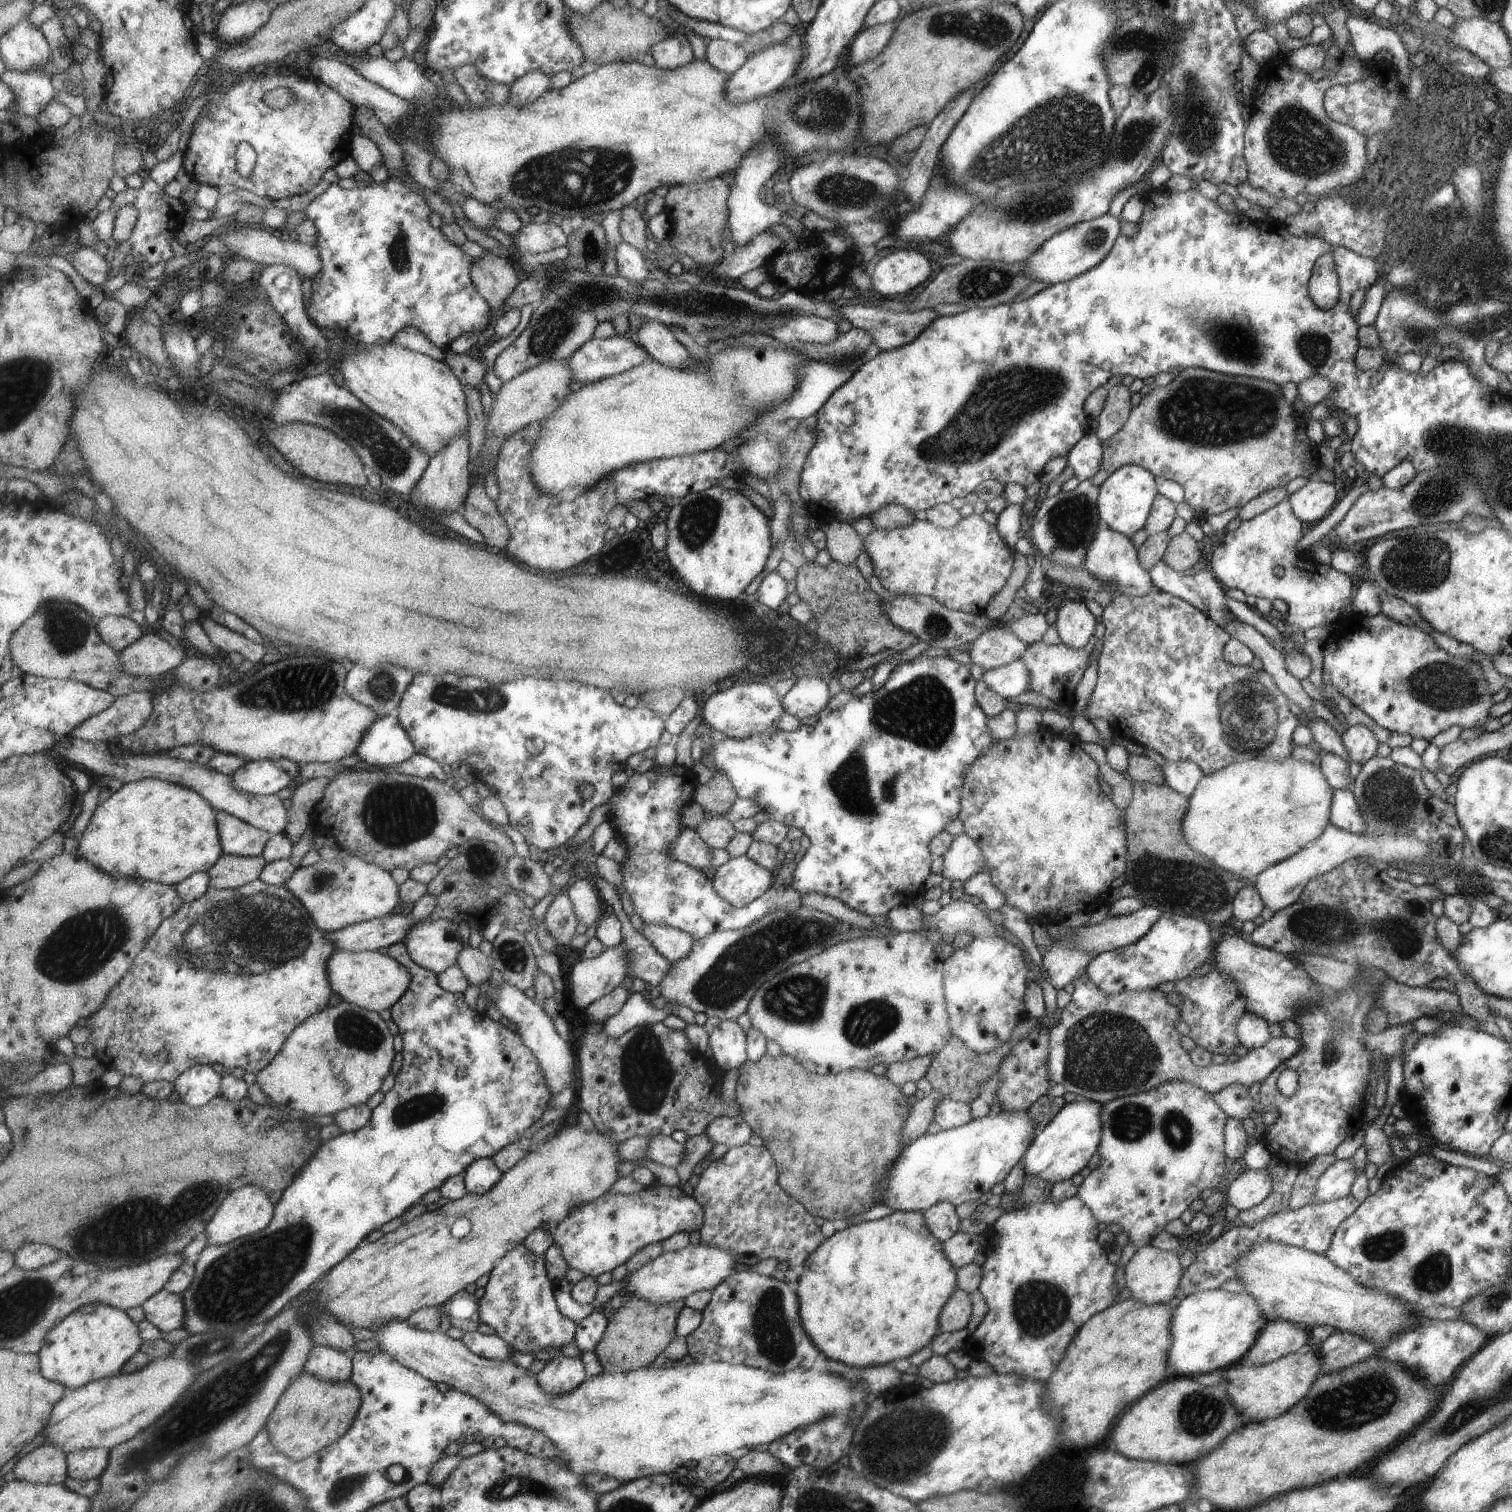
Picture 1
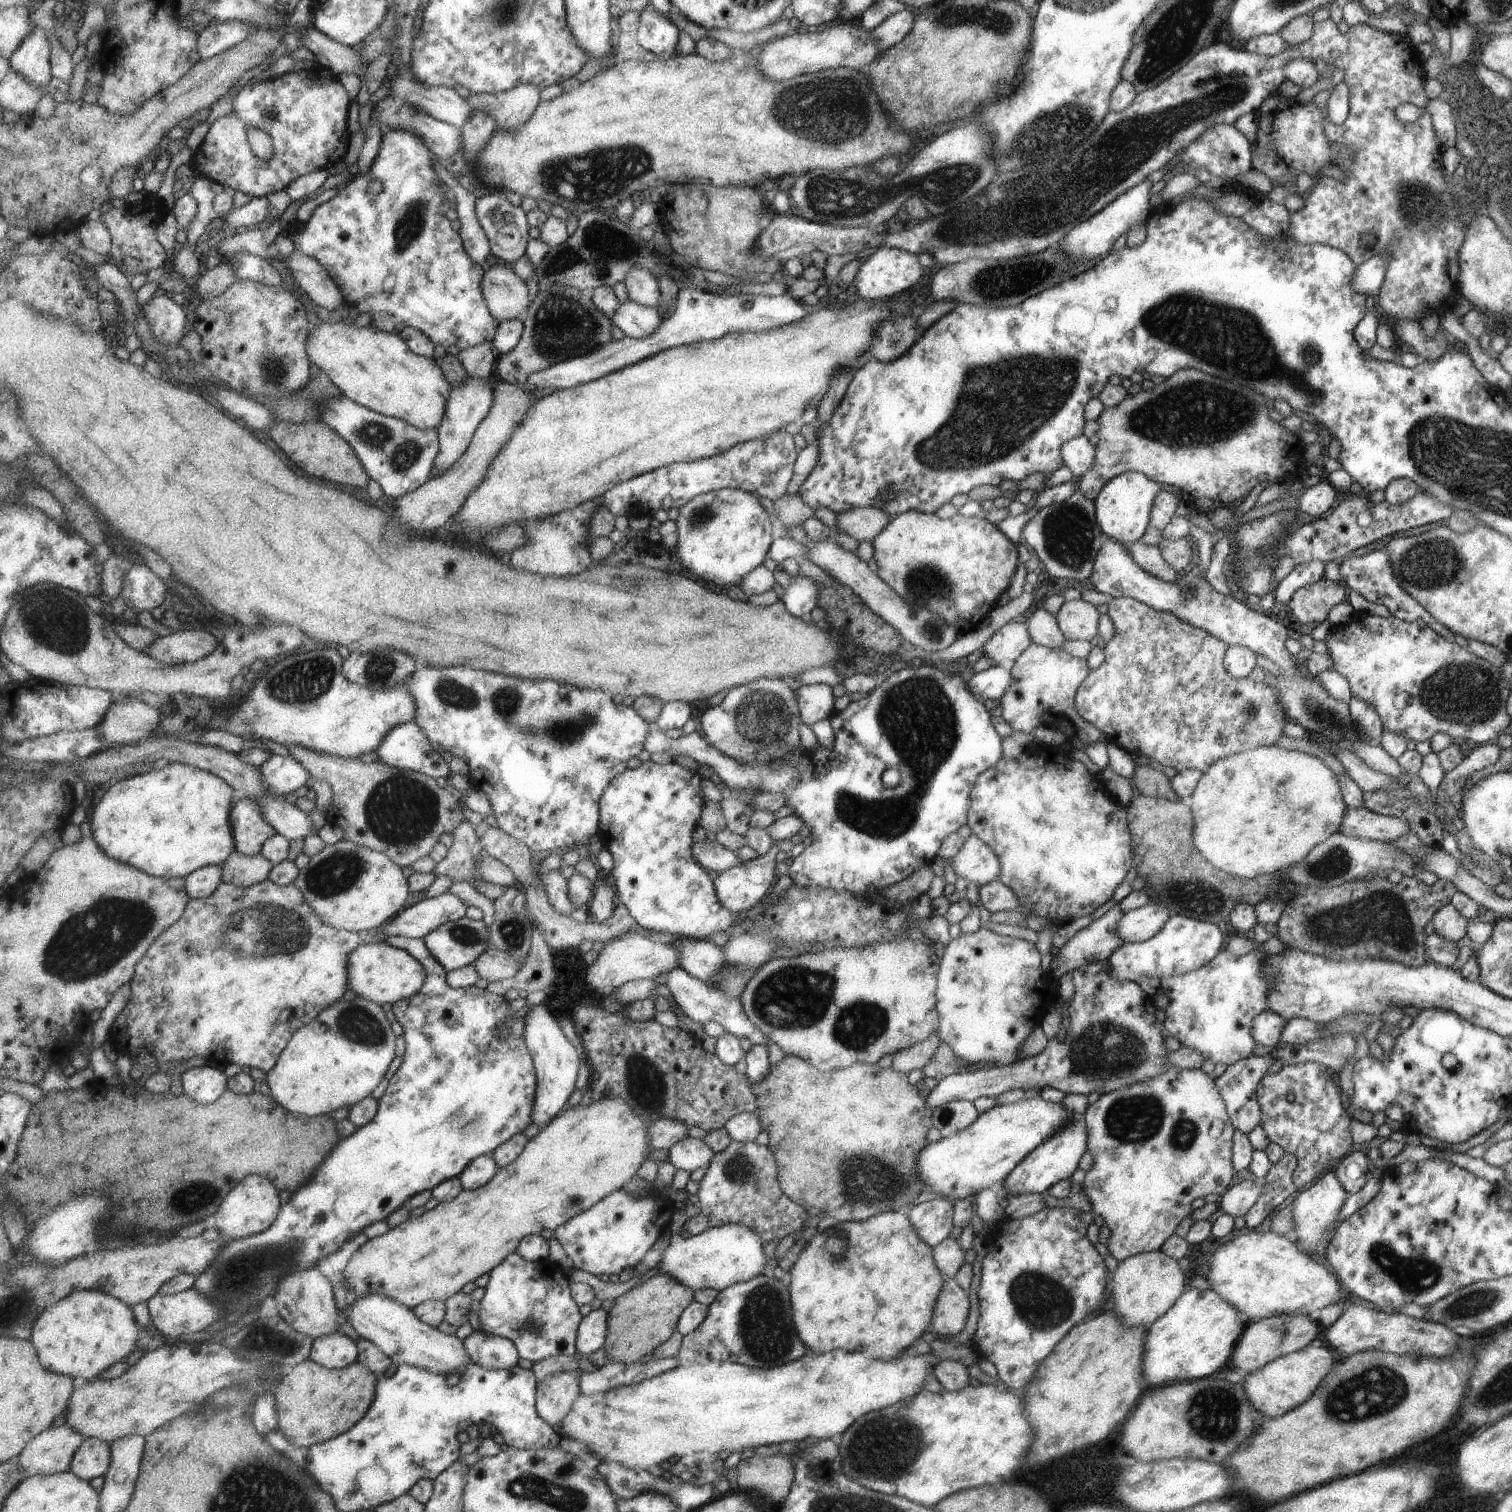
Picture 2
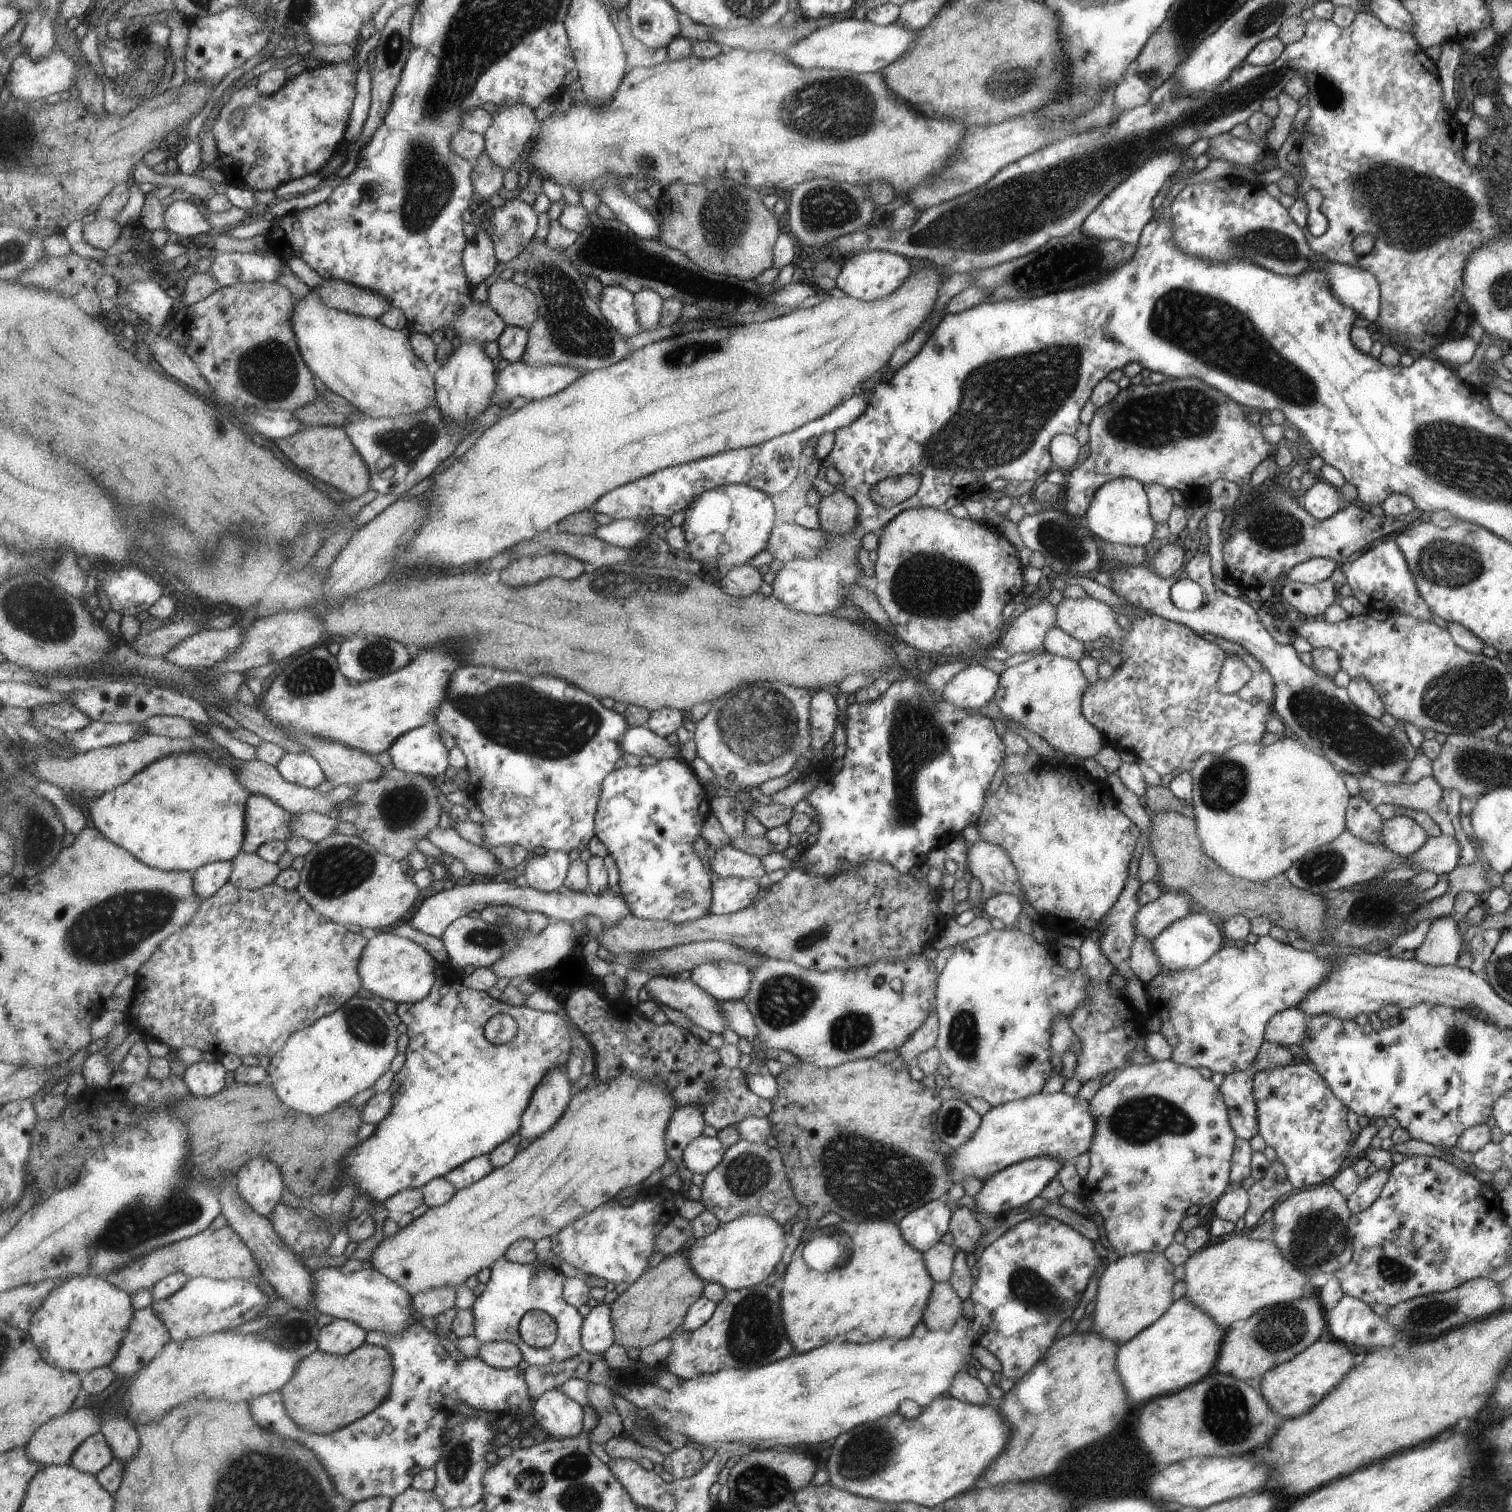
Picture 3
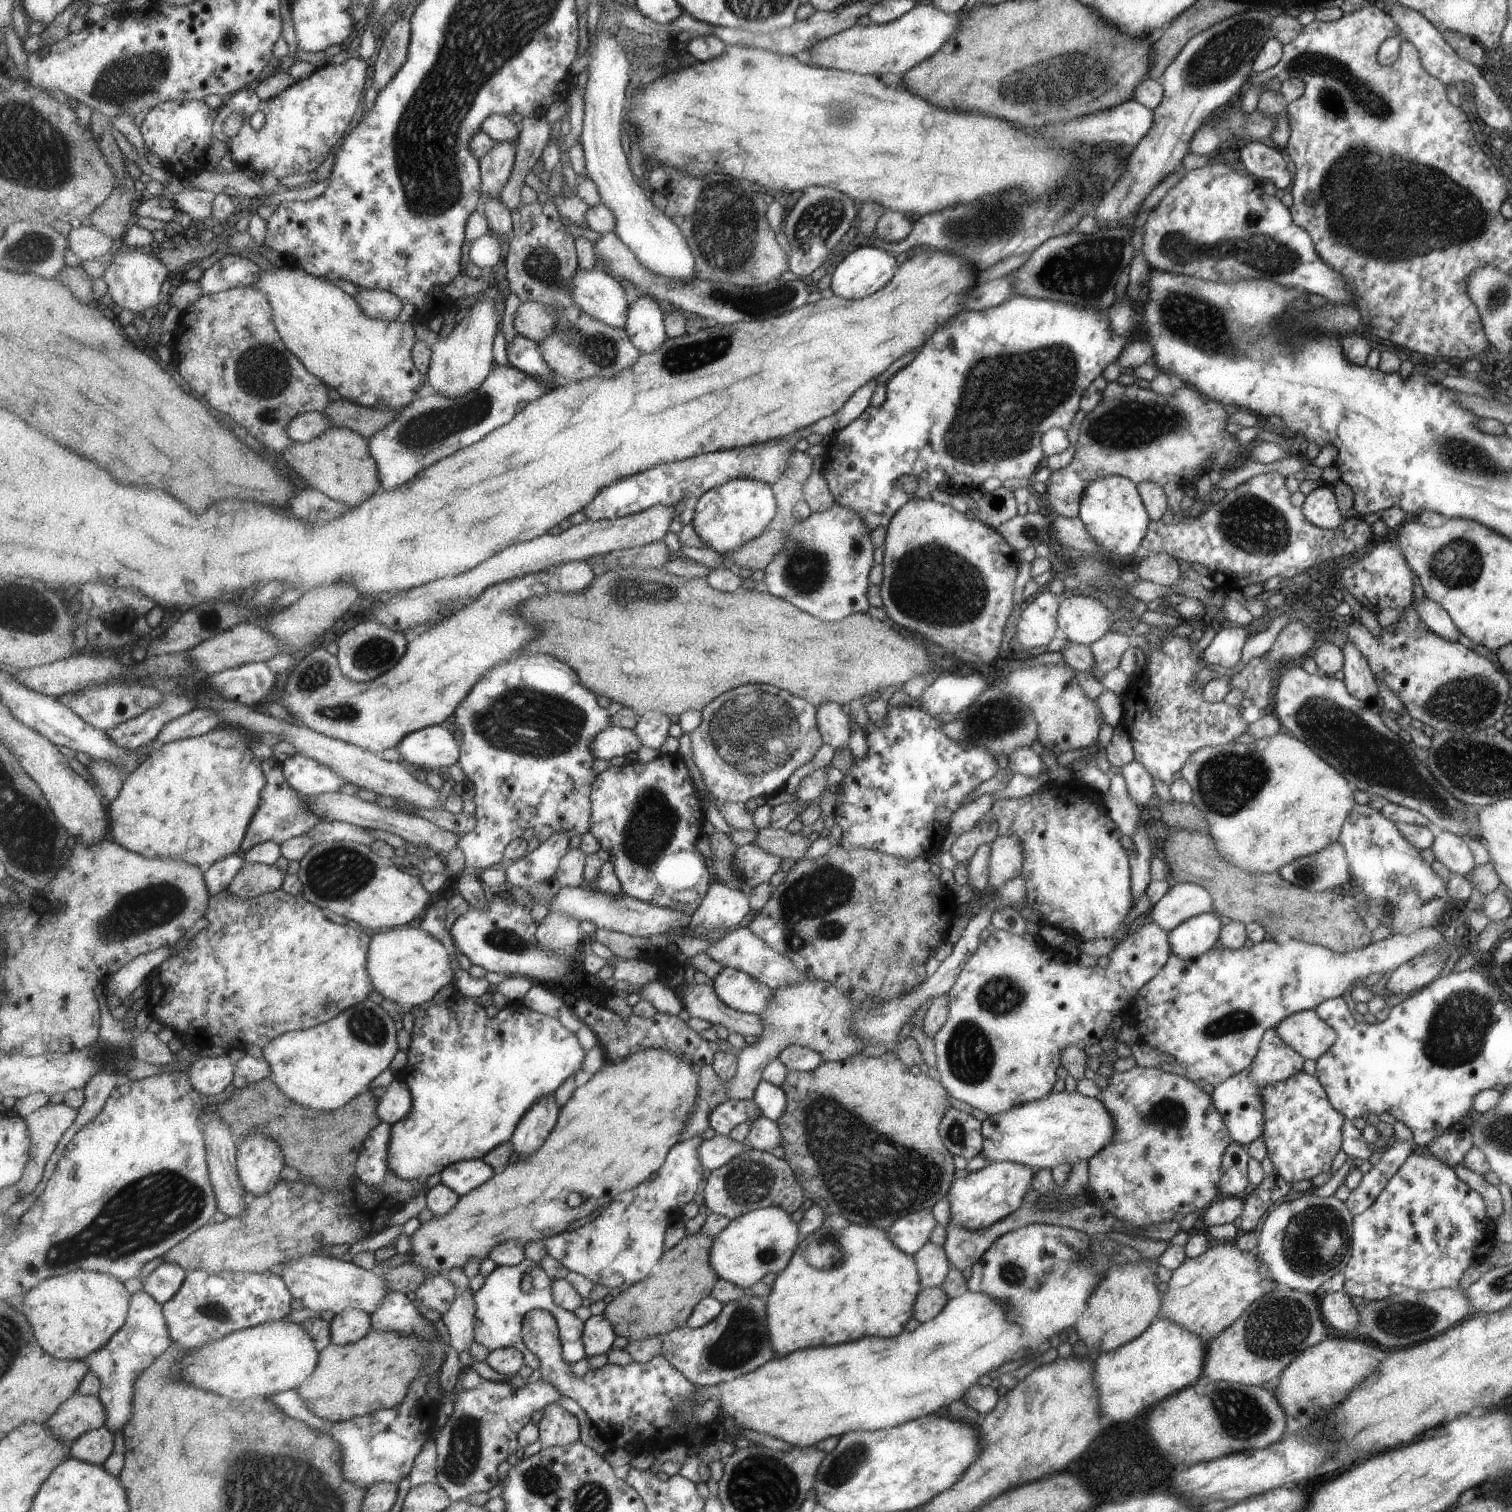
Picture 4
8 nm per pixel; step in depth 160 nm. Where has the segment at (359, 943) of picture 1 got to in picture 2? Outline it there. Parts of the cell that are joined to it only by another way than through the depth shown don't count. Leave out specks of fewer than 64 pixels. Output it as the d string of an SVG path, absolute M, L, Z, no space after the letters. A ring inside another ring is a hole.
M445 893L432 899L426 897L381 925L379 930L386 935L384 939L387 937L424 939L442 924L462 919L464 912L467 912L467 906L459 896L452 893Z

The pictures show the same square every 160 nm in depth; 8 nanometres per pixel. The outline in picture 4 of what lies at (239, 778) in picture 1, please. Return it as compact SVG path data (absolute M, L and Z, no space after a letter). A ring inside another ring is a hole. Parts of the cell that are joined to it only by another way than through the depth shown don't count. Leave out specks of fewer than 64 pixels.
M299 753L285 760L282 766L287 782L307 797L337 792L339 788L349 784L331 766L305 754Z

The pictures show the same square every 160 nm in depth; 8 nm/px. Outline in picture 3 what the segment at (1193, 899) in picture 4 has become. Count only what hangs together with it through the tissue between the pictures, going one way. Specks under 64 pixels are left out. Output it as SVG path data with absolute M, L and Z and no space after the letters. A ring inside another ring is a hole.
M1186 891L1163 892L1159 898L1137 910L1135 932L1147 940L1155 939L1175 920L1189 914L1189 900Z

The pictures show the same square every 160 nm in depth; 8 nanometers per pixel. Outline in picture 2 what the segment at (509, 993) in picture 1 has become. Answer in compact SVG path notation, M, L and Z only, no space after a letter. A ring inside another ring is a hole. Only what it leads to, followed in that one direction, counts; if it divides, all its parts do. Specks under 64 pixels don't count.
M544 1004L533 1005L523 1016L526 1018L524 1035L538 1072L538 1090L534 1102L535 1124L543 1128L563 1112L569 1096L575 1092L584 1054L565 1036L558 1018L555 1018Z

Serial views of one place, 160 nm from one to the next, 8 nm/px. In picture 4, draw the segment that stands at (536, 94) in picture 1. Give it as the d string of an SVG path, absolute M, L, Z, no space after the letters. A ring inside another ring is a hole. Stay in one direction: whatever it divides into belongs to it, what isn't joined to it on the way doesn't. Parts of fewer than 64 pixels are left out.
M499 142L489 154L481 158L481 196L500 196L503 186L511 180L516 164L517 147L514 142Z

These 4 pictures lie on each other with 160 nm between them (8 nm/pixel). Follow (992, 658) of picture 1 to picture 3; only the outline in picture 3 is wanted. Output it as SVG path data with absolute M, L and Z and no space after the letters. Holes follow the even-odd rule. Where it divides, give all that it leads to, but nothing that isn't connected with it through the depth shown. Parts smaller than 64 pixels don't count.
M1043 598L1033 607L1021 612L1007 626L1007 632L997 646L1010 655L1028 653L1042 646L1047 632L1053 626L1056 626L1055 606L1051 606L1047 599Z

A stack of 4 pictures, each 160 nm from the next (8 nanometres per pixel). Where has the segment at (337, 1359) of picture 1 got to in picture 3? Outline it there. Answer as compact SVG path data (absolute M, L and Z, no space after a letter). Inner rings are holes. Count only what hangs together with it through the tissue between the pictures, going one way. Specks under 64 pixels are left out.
M345 1319L334 1321L322 1328L318 1350L329 1355L350 1355L365 1343L367 1331L358 1324Z

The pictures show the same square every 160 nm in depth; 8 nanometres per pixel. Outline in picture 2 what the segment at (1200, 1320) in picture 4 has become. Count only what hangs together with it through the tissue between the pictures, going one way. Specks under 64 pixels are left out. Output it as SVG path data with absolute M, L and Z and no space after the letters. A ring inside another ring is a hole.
M1243 1230L1239 1236L1229 1239L1219 1245L1208 1258L1209 1271L1203 1276L1211 1282L1211 1290L1216 1292L1223 1300L1235 1307L1241 1316L1248 1321L1264 1319L1271 1315L1287 1313L1295 1314L1301 1306L1305 1314L1317 1308L1325 1308L1327 1304L1344 1301L1351 1302L1352 1296L1342 1286L1337 1288L1337 1280L1331 1272L1327 1272L1319 1262L1315 1262L1309 1253L1302 1251L1290 1236L1265 1231L1258 1233L1253 1230Z

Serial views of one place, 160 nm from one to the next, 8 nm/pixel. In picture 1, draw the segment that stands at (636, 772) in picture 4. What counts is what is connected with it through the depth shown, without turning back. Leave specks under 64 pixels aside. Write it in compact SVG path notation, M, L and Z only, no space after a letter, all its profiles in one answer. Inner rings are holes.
M676 764L668 767L655 765L642 774L637 772L629 777L625 786L616 791L610 802L608 821L620 832L619 840L628 846L627 855L632 858L630 866L623 869L623 880L635 903L636 912L644 924L670 926L690 934L693 940L697 940L715 931L741 928L775 909L798 909L801 906L800 894L791 886L767 889L767 892L745 907L733 908L714 891L714 888L711 888L712 882L709 882L699 870L693 870L693 867L670 859L670 846L679 836L679 808L691 800L696 785L695 774L689 767Z

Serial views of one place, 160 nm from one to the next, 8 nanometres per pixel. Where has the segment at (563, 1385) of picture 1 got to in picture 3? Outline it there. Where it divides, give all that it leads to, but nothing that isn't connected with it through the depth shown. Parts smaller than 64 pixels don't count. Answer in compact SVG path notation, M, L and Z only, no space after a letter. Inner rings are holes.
M559 1387L548 1390L537 1400L535 1406L535 1416L543 1430L550 1436L557 1436L560 1439L576 1437L584 1429L584 1406L570 1396L567 1396Z

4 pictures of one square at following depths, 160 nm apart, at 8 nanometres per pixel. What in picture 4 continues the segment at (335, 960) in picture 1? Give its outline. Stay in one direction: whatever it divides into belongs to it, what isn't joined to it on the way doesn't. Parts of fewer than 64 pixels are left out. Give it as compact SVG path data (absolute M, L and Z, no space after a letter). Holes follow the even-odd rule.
M420 927L381 930L372 936L370 948L368 966L376 991L404 1010L422 1007L443 986L456 980L456 972L451 966L453 958L447 946Z

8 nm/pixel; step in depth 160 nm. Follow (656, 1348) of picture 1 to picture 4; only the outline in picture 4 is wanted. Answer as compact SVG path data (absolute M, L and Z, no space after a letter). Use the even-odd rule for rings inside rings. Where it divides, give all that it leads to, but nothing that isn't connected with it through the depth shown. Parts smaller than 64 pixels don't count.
M703 1232L687 1234L665 1252L648 1280L621 1291L616 1299L609 1302L603 1314L613 1324L615 1333L631 1341L665 1336L684 1327L691 1312L703 1298L711 1294L711 1288L718 1279L709 1261L713 1243L713 1236L707 1236Z

